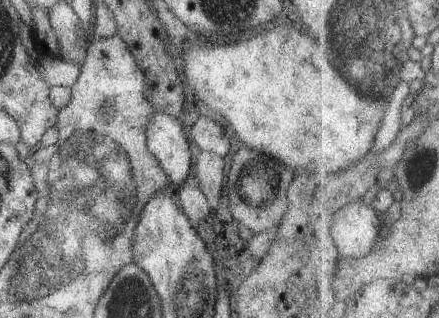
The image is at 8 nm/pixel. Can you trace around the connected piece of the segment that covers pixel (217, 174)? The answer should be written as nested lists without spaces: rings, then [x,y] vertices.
[[[200,151],[194,165],[194,175],[198,179],[198,188],[207,198],[210,211],[219,205],[219,196],[223,185],[223,158],[213,152]]]

